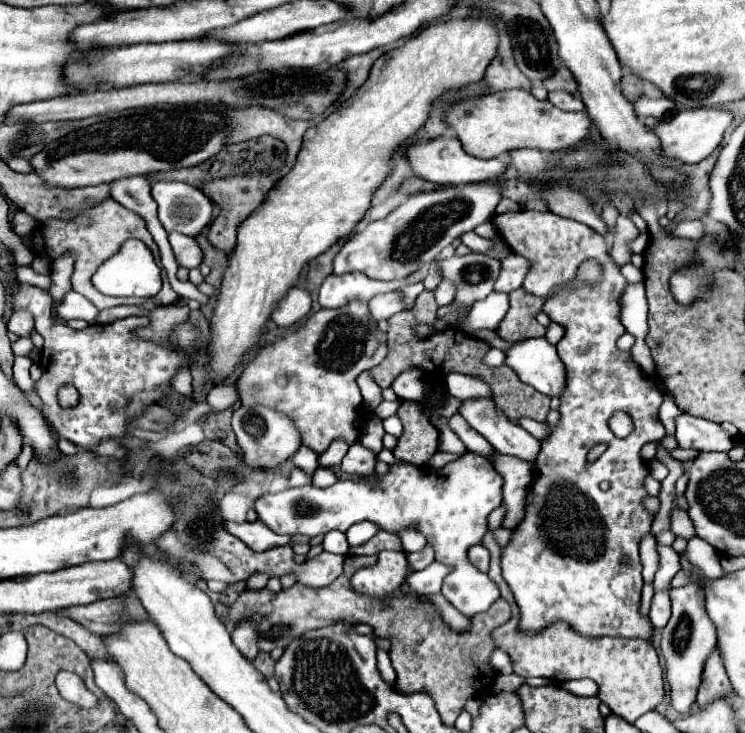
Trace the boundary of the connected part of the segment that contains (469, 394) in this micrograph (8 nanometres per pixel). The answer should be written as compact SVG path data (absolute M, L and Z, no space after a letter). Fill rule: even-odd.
M455 371L447 373L445 387L447 387L447 393L455 395L461 401L473 399L473 397L491 397L491 389L481 379L461 375L461 373L455 373Z

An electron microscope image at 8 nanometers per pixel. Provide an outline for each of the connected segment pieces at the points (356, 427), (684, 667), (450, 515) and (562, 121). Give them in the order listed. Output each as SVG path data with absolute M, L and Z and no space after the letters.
M353 301L339 309L321 309L311 319L307 319L307 323L299 331L287 333L275 343L261 347L255 359L251 359L245 365L243 375L239 377L237 383L241 403L247 407L267 405L289 415L297 425L297 429L301 431L303 445L315 449L317 453L323 453L335 439L357 443L361 437L365 413L361 405L363 397L359 393L355 379L361 371L379 365L385 359L385 355L387 355L387 337L377 329L377 323L371 319L367 305L363 305L361 301Z
M689 583L685 587L671 589L671 619L663 629L661 651L665 657L665 677L669 681L669 697L671 705L677 713L687 715L691 705L695 703L699 681L703 677L703 661L707 661L711 649L717 647L715 625L705 613L705 593L699 585Z
M467 451L461 459L447 463L441 469L423 469L411 463L393 463L389 471L379 477L379 485L367 485L367 481L337 481L335 485L321 489L315 485L289 487L281 493L267 493L255 501L259 519L279 535L325 535L331 529L347 531L351 525L371 521L379 529L389 533L401 533L403 529L417 529L425 535L427 543L435 551L439 563L451 565L451 575L445 577L441 595L465 617L473 617L491 607L499 599L499 589L489 581L487 573L475 569L469 563L467 549L481 543L487 533L487 515L501 505L503 479L493 465Z
M509 89L465 99L449 111L447 123L451 133L463 143L467 153L483 159L499 157L519 147L533 147L545 153L555 153L585 141L593 127L585 111L579 113L561 111L549 101L539 101L529 91L523 89Z

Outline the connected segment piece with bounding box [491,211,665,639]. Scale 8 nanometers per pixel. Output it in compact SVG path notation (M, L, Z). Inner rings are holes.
M539 211L501 213L501 215L495 215L495 217L491 219L491 223L493 223L493 227L497 229L497 233L505 239L505 243L511 247L511 251L517 253L517 255L521 255L521 257L525 257L525 259L531 263L523 287L525 287L529 293L547 299L543 311L549 315L551 321L557 321L559 325L563 325L563 327L567 329L567 331L565 331L565 337L557 343L559 357L561 357L561 361L565 363L565 371L567 371L565 389L563 389L563 393L561 393L561 397L559 397L559 401L561 401L561 405L559 405L561 419L559 419L555 425L549 425L549 423L547 423L547 427L551 429L551 433L549 433L549 437L545 437L545 439L541 441L541 451L539 451L539 455L535 457L537 477L533 479L533 485L531 485L531 489L529 489L529 493L527 493L527 499L525 499L525 515L523 515L523 521L519 521L519 525L513 529L513 537L511 537L509 545L501 549L503 579L507 581L509 589L513 591L515 603L517 603L517 607L519 607L519 613L521 613L521 633L525 633L525 635L535 635L535 633L543 631L543 627L549 627L549 625L553 625L553 623L557 623L557 621L563 621L563 623L567 623L575 633L579 633L581 637L605 637L605 635L607 635L607 637L641 637L641 639L651 639L651 635L653 635L653 625L651 625L649 619L641 617L641 613L639 613L641 587L643 587L641 561L639 561L639 541L649 533L655 515L643 507L643 499L647 497L647 491L645 491L643 481L645 481L645 477L649 475L649 469L647 469L647 463L641 459L639 451L641 451L641 447L643 447L647 441L659 441L659 439L665 437L663 425L655 419L663 397L661 397L661 393L649 383L649 379L647 379L645 373L639 369L639 365L627 361L631 355L619 351L617 345L615 345L617 339L625 333L623 325L619 323L619 295L621 295L621 291L625 289L627 281L625 281L625 277L621 275L619 267L617 267L617 265L613 263L613 259L609 257L605 237L599 235L599 233L595 233L593 229L589 229L585 223L559 217L559 215L551 213L551 211L547 211L547 213L539 213ZM587 259L595 259L595 261L601 263L601 267L603 267L603 279L601 279L599 283L595 283L595 285L587 285L587 283L577 281L577 269L579 269L579 265L581 265L583 261L587 261ZM615 411L623 411L623 413L631 415L631 419L633 419L633 433L627 435L625 439L615 437L615 435L611 433L611 429L609 429L609 419L611 419L611 415L613 415ZM601 441L605 441L605 443L609 445L607 451L605 451L599 459L595 459L593 463L589 463L589 461L587 461L589 449L591 449L593 445L601 443ZM601 481L609 481L609 483L611 483L611 489L609 489L609 491L601 491L601 489L599 489L599 483L601 483ZM623 557L629 557L631 563L629 563L629 565L623 565L623 563L621 563Z

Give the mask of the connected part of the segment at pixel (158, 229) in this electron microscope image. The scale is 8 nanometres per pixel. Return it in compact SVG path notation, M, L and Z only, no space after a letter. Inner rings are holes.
M135 175L135 177L117 179L117 181L109 183L109 185L111 185L111 197L113 197L115 201L119 201L119 203L121 203L121 205L125 205L127 209L131 209L131 211L139 213L139 215L147 221L149 233L153 235L153 239L155 239L155 243L157 243L159 247L160 262L167 273L171 287L175 289L175 293L177 293L179 297L183 297L183 299L195 299L195 301L199 301L201 305L205 305L205 303L209 301L209 297L205 297L203 293L199 293L199 291L197 291L197 287L195 287L195 285L191 285L189 281L179 281L176 277L179 265L175 261L175 256L170 243L167 241L167 231L163 229L163 225L159 225L159 219L157 219L157 205L155 205L155 199L151 197L151 181L149 181L147 177L143 177L143 175Z

